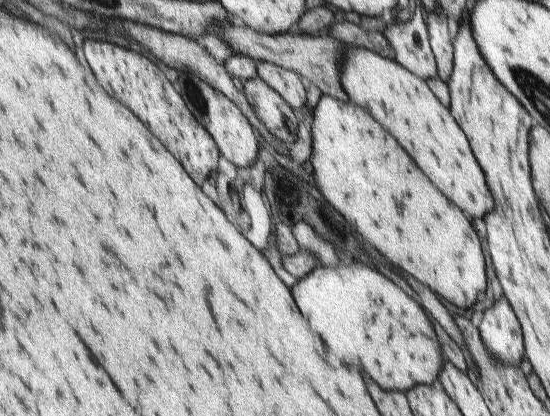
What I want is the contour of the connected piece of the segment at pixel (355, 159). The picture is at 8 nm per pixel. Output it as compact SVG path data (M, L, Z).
M322 95L312 116L310 161L315 184L322 198L391 264L417 278L451 304L465 310L473 308L479 290L487 290L487 274L479 238L465 214L429 182L429 178L417 168L417 164L399 146L393 135L364 108Z

